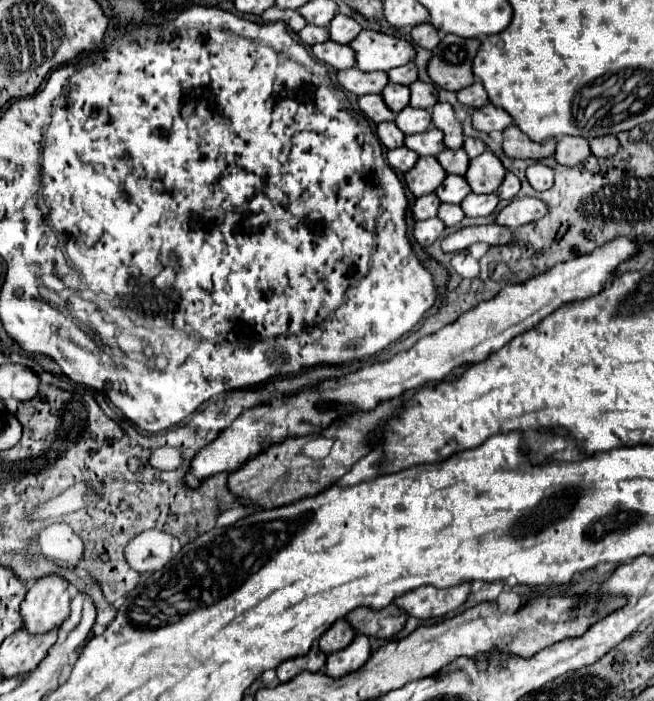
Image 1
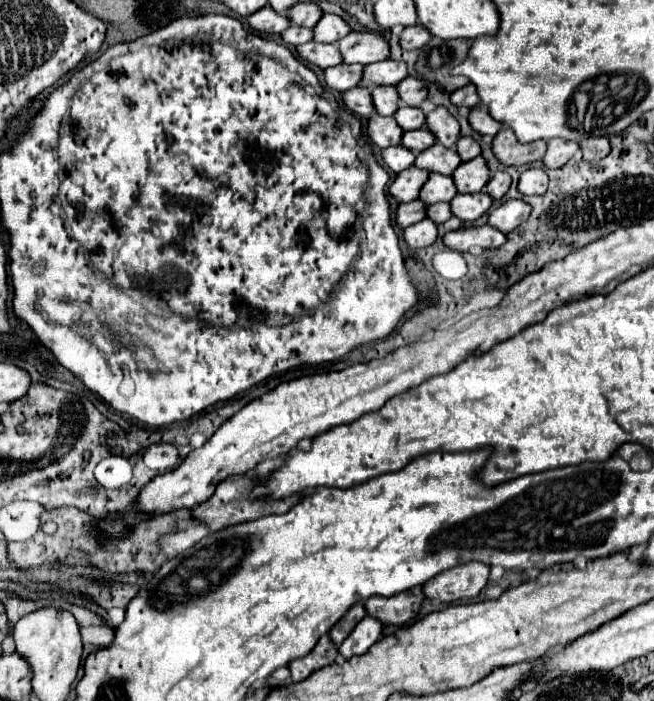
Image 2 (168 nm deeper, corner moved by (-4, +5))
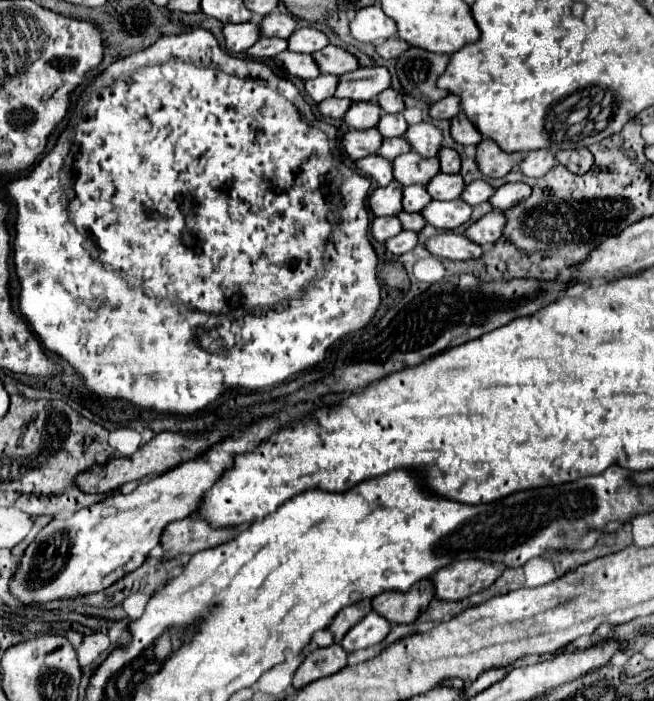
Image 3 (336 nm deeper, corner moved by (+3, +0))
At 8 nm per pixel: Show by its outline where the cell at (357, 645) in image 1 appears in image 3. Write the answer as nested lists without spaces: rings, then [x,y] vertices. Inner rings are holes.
[[[370,612],[368,616],[364,616],[364,620],[360,620],[360,624],[348,630],[348,634],[342,638],[342,648],[346,652],[364,650],[368,646],[382,642],[388,636],[388,632],[390,632],[390,622],[384,616]]]

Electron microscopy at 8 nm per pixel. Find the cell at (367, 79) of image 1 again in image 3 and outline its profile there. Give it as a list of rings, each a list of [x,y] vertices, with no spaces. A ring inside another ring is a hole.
[[[320,74],[314,80],[306,80],[304,82],[304,90],[318,104],[318,102],[322,102],[322,100],[326,100],[326,98],[332,96],[332,92],[336,90],[336,84],[338,84],[338,78],[336,76]]]

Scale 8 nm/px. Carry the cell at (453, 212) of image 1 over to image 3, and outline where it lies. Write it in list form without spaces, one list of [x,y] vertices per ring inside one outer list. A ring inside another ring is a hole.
[[[400,212],[396,216],[402,224],[404,230],[412,230],[412,232],[420,232],[426,226],[426,220],[420,214],[408,214],[408,212]]]

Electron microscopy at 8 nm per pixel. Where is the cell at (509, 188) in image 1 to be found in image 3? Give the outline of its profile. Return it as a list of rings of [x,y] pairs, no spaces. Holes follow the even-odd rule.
[[[476,180],[476,182],[470,182],[470,184],[462,190],[460,198],[462,198],[466,204],[476,206],[476,204],[486,202],[492,194],[494,194],[494,188],[492,188],[490,184],[486,184],[484,180]]]

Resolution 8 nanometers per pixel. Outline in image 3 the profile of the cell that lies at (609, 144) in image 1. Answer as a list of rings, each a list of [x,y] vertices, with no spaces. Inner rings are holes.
[[[588,148],[560,150],[554,156],[556,156],[556,162],[566,166],[572,174],[586,174],[594,164],[594,156],[592,156],[592,152]]]

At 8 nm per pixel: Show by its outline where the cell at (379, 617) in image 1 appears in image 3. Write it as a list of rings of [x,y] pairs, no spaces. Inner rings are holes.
[[[430,578],[416,582],[408,592],[386,590],[372,600],[372,610],[388,618],[390,624],[412,624],[434,598],[434,584]]]

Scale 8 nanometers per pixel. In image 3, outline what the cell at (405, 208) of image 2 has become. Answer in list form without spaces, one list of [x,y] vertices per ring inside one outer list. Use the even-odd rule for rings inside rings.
[[[388,216],[388,218],[374,218],[374,220],[372,220],[370,230],[372,230],[374,240],[378,240],[378,242],[386,242],[388,238],[392,238],[392,236],[396,236],[396,234],[400,234],[400,232],[402,232],[400,222],[396,220],[396,216]]]

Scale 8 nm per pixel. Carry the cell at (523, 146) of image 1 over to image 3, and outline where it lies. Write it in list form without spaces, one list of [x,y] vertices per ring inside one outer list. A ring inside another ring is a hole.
[[[484,138],[476,146],[478,170],[484,176],[488,176],[488,178],[502,178],[502,176],[506,176],[512,168],[516,168],[520,164],[522,158],[524,158],[524,154],[520,154],[520,152],[508,154],[504,150],[500,150],[498,144],[492,144],[492,140],[488,140],[488,138]]]

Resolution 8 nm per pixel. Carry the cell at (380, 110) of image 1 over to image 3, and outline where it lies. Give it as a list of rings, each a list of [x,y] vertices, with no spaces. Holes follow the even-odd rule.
[[[328,98],[324,102],[318,104],[318,114],[324,116],[324,118],[342,118],[344,112],[350,108],[350,100],[334,100],[334,98]]]

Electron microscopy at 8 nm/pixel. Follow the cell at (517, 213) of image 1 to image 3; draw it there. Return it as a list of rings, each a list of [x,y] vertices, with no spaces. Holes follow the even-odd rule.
[[[492,210],[490,214],[486,214],[484,218],[480,218],[478,222],[474,222],[466,232],[464,236],[468,240],[472,240],[474,244],[478,246],[490,246],[494,244],[498,238],[500,238],[500,232],[504,230],[504,214],[502,212],[496,212]]]

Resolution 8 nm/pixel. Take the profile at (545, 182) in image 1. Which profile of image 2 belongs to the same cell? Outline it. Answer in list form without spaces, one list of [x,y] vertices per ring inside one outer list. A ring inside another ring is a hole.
[[[527,169],[521,179],[519,179],[519,185],[517,189],[523,193],[523,195],[543,195],[547,191],[547,185],[549,185],[549,177],[545,173],[545,169]]]

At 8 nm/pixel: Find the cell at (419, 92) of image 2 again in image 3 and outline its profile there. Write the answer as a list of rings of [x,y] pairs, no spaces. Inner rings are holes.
[[[386,88],[384,92],[380,92],[378,98],[376,98],[376,102],[378,102],[378,106],[380,106],[384,112],[396,114],[396,112],[402,112],[402,110],[404,110],[402,94],[398,94],[398,92],[392,90],[392,88]]]

